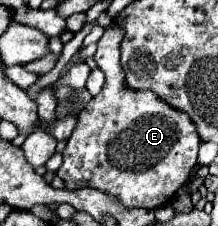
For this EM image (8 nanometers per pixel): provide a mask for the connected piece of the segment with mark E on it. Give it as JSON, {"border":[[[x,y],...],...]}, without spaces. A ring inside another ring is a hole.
{"border":[[[110,24],[102,40],[98,42],[94,60],[98,68],[104,72],[106,82],[102,92],[82,108],[78,124],[62,152],[64,162],[56,174],[66,182],[68,190],[90,186],[122,198],[122,204],[126,204],[128,208],[140,206],[154,210],[162,204],[168,204],[170,198],[176,194],[176,190],[188,180],[188,174],[196,164],[198,146],[202,140],[196,132],[196,124],[190,120],[190,116],[186,116],[186,112],[180,112],[170,104],[164,104],[164,100],[158,98],[154,92],[128,88],[126,74],[120,66],[120,40],[122,40],[122,30],[116,28],[116,24]]]}

